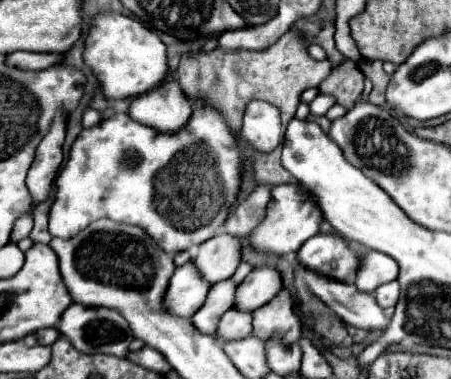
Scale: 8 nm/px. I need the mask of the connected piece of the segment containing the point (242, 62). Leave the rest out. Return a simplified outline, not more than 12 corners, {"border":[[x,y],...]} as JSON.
{"border":[[287,32],[273,46],[187,52],[177,80],[237,134],[251,100],[288,125],[317,62]]}

